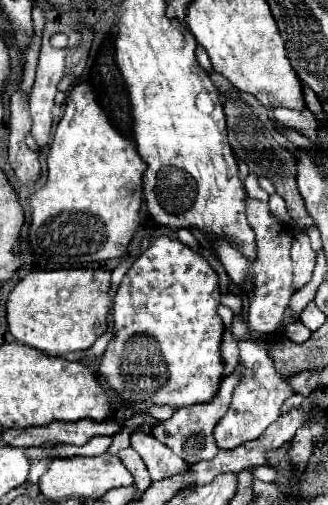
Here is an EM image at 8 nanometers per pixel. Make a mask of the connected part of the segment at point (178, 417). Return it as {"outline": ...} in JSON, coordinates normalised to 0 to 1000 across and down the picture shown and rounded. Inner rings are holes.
{"outline":[[[732,715],[720,723],[713,739],[701,739],[695,747],[683,747],[683,754],[671,758],[665,782],[640,798],[604,798],[604,802],[573,802],[573,806],[537,810],[530,822],[512,834],[494,834],[470,850],[476,869],[494,869],[494,877],[506,877],[567,917],[604,917],[604,913],[622,913],[622,909],[646,909],[659,901],[659,893],[665,893],[646,853],[652,853],[665,830],[677,830],[677,822],[689,822],[689,814],[701,806],[701,786],[707,786],[720,762],[738,750],[738,739],[744,739],[744,719]]]}

